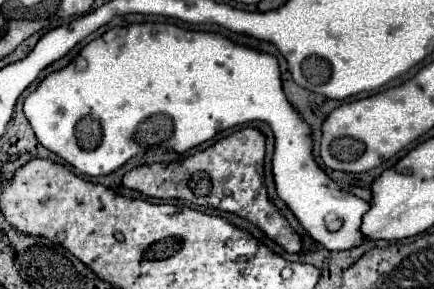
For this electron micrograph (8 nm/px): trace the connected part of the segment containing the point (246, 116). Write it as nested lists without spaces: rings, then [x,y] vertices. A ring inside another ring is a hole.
[[[142,22],[124,28],[114,26],[100,38],[88,42],[78,56],[86,60],[86,68],[76,70],[76,64],[70,62],[66,68],[48,74],[24,100],[24,114],[40,144],[62,156],[82,174],[110,174],[150,146],[186,152],[236,124],[262,120],[272,126],[276,138],[272,166],[278,196],[294,212],[304,230],[328,250],[348,250],[366,240],[360,226],[370,204],[342,190],[316,164],[312,154],[312,128],[288,102],[276,56],[236,44],[218,32],[186,30],[168,22]]]

